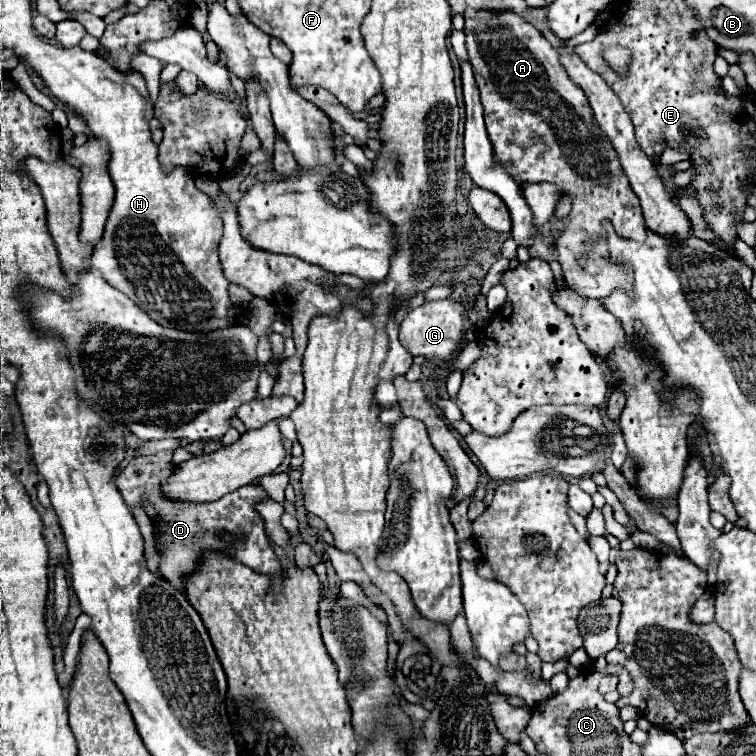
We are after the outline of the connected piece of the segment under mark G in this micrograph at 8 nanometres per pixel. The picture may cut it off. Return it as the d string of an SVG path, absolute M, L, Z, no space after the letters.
M444 299L444 301L426 301L424 305L412 309L400 327L400 343L412 353L422 355L426 359L442 359L450 361L464 339L462 327L466 323L466 307L464 303Z

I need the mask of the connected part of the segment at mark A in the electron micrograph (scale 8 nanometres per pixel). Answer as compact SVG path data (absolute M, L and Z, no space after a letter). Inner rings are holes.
M466 9L464 11L464 19L466 19L466 49L468 49L468 61L474 67L474 77L480 89L480 97L482 97L482 107L484 107L484 119L486 119L486 129L488 129L488 137L492 141L492 147L496 151L496 161L500 161L500 165L504 165L504 169L508 169L508 175L522 187L524 183L554 183L556 187L560 187L562 195L570 195L572 199L572 211L568 217L568 223L564 227L564 231L560 231L560 235L554 239L554 249L558 253L558 263L562 265L562 275L566 279L566 283L570 285L570 289L574 289L578 295L582 297L592 297L592 299L604 299L608 297L608 293L612 291L626 291L630 297L634 297L632 293L632 267L628 265L620 265L620 263L612 263L610 261L610 251L608 251L608 243L606 243L606 233L604 233L604 221L610 221L616 235L624 237L624 239L634 239L634 241L644 241L648 227L644 223L642 217L642 209L640 209L640 201L636 197L636 193L632 191L632 187L628 185L628 177L624 177L622 169L620 169L620 159L616 157L616 151L612 149L612 143L608 141L608 137L604 137L604 133L600 133L596 119L592 115L592 109L588 105L588 99L584 95L584 91L574 85L570 81L570 77L566 75L564 67L558 61L558 51L542 37L542 33L538 29L534 29L532 25L528 25L528 21L524 21L522 17L516 17L516 13L492 13L492 9ZM590 243L596 243L592 249L586 249Z

